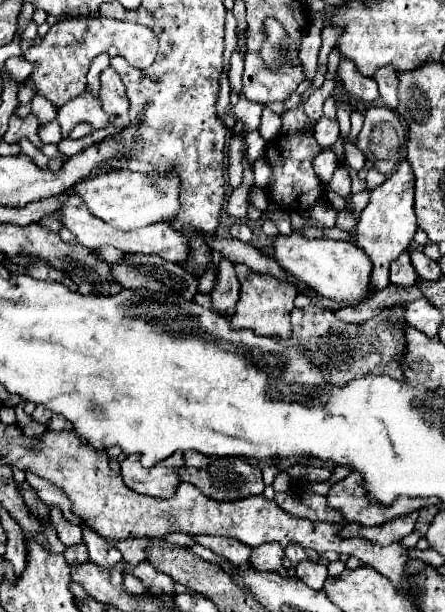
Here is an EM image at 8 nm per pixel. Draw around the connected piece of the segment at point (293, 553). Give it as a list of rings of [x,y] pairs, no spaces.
[[[289,543],[289,545],[285,547],[285,555],[291,559],[293,565],[297,565],[299,561],[305,559],[305,551],[303,551],[303,547],[301,547],[299,543]]]

